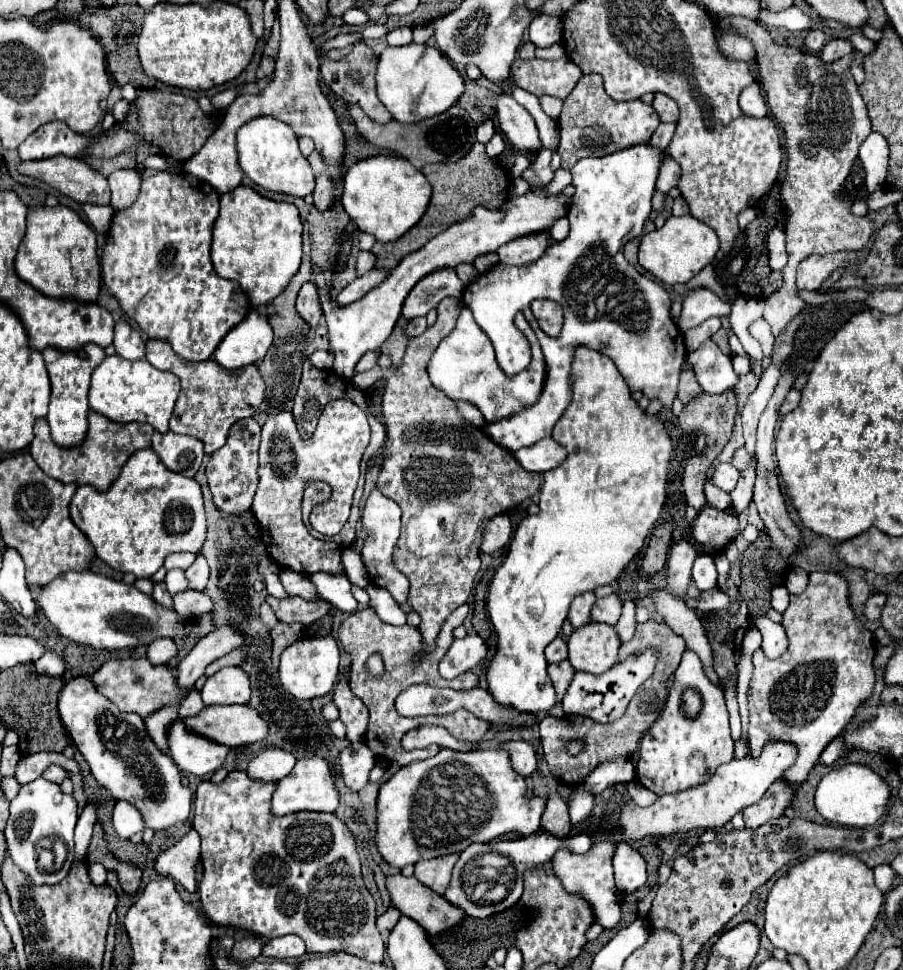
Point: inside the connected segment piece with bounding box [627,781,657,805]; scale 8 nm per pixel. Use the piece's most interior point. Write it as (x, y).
(638, 792)

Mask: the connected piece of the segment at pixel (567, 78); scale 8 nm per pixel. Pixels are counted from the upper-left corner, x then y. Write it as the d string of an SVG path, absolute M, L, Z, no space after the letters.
M533 57L529 61L515 59L511 75L521 89L533 93L535 97L551 95L565 101L583 73L569 57L557 61Z

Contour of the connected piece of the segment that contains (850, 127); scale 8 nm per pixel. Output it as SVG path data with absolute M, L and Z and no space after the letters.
M727 17L721 19L721 23L721 27L733 27L737 35L751 39L757 53L757 75L761 75L769 111L775 115L785 135L787 169L779 195L787 211L785 243L789 261L783 269L781 291L775 291L775 295L765 299L765 319L771 325L771 333L777 337L805 305L795 293L797 263L813 253L825 255L861 249L873 235L875 223L869 217L853 215L851 209L843 209L843 203L839 201L839 191L851 173L859 145L871 133L871 123L845 59L823 63L817 55L797 47L777 45L761 23L747 17Z

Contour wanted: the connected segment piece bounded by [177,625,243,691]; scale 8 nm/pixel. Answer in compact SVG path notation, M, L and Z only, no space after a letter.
M231 625L213 629L177 665L177 687L189 691L211 661L223 657L223 653L229 653L239 645L243 645L243 635Z

